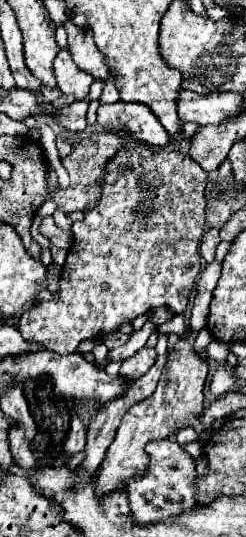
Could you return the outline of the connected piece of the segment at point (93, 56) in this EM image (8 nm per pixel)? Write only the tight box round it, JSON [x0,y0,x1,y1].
[64,20,108,80]

